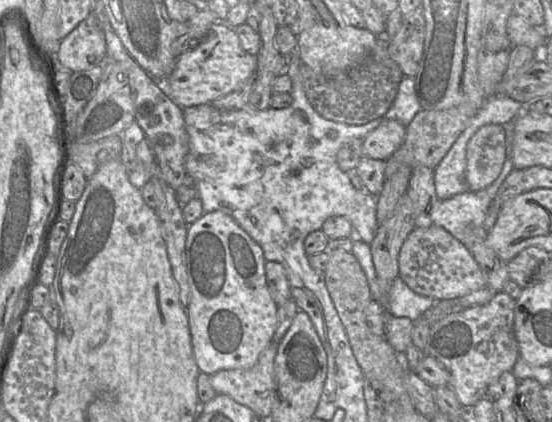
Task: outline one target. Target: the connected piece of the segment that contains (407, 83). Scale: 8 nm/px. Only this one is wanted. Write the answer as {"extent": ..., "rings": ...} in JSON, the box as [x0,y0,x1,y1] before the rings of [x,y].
{"extent":[384,77,421,126],"rings":[[[404,77],[398,86],[397,95],[384,118],[399,121],[407,126],[421,111],[414,92],[413,77]]]}

